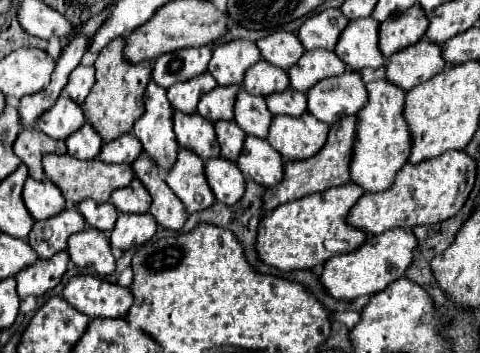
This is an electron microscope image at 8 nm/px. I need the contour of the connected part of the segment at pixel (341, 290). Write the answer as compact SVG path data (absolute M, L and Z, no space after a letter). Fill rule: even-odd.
M392 228L376 236L368 236L366 242L348 254L336 254L324 262L320 284L326 294L330 294L336 300L354 300L366 294L376 294L384 290L394 280L402 278L408 266L412 264L414 250L416 250L416 238L410 230L404 228Z

